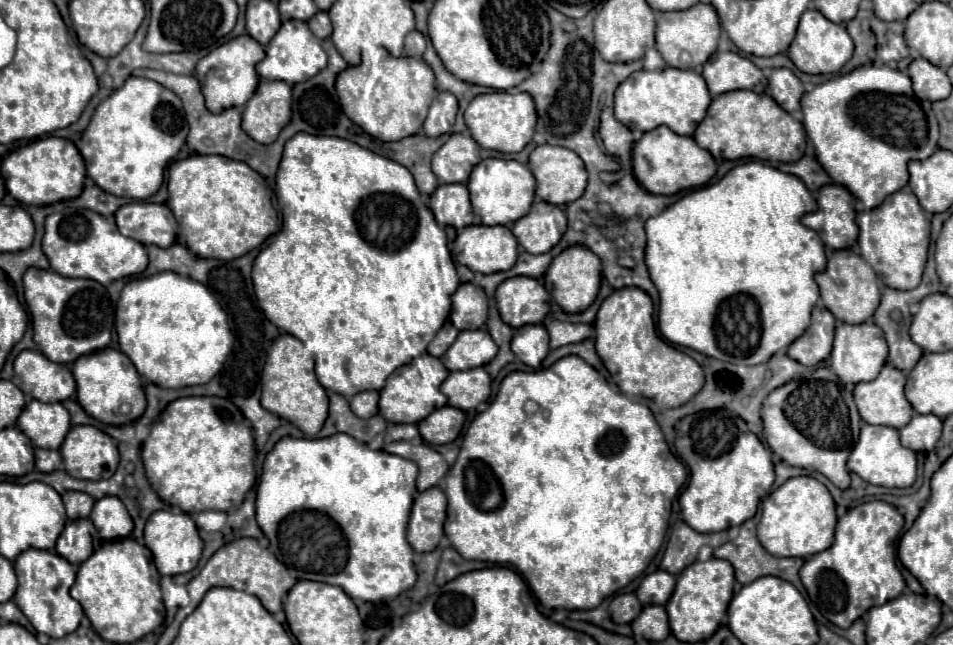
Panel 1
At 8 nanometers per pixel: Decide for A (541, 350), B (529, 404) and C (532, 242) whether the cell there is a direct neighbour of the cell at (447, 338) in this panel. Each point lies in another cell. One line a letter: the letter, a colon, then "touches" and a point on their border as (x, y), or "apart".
A: apart
B: apart
C: apart

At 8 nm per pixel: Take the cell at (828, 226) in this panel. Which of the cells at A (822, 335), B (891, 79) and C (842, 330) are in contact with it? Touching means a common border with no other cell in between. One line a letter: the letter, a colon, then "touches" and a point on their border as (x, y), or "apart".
A: apart
B: touches (847, 190)
C: apart

